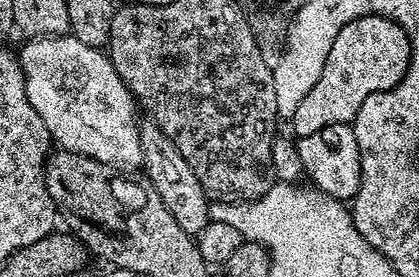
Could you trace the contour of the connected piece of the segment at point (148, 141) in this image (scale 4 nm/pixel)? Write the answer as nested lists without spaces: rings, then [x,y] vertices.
[[[145,120],[140,123],[141,127],[141,150],[143,153],[143,170],[147,180],[159,192],[159,200],[167,204],[171,216],[179,220],[179,228],[190,232],[198,232],[211,221],[209,207],[211,199],[205,193],[203,184],[199,184],[199,176],[183,160],[183,156],[175,148],[175,144],[168,136],[158,128],[152,120]]]

